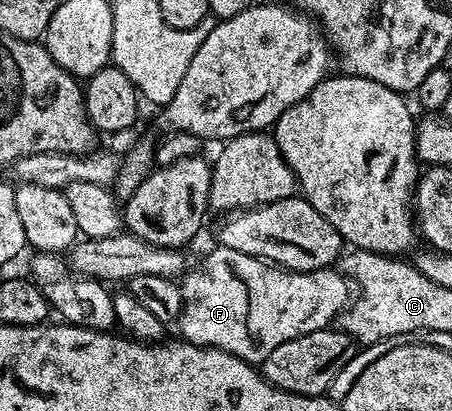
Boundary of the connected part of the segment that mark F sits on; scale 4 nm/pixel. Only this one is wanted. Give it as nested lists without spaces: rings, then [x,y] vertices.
[[[215,246],[215,251],[210,251],[203,261],[203,271],[187,270],[186,274],[181,276],[180,286],[182,289],[182,316],[178,318],[176,324],[177,330],[182,330],[181,338],[187,343],[194,343],[198,347],[215,347],[224,353],[232,353],[236,357],[240,357],[246,363],[261,365],[268,357],[268,353],[272,353],[272,349],[276,349],[279,345],[284,345],[284,341],[292,341],[296,337],[304,337],[304,333],[312,333],[313,331],[325,331],[331,326],[330,323],[339,318],[342,312],[346,310],[352,299],[352,287],[345,275],[338,269],[323,269],[321,271],[287,271],[273,263],[266,262],[265,259],[257,259],[248,253],[240,253],[236,249],[228,249],[227,247]]]

